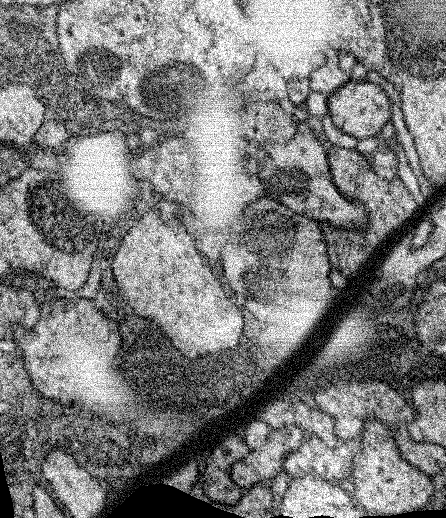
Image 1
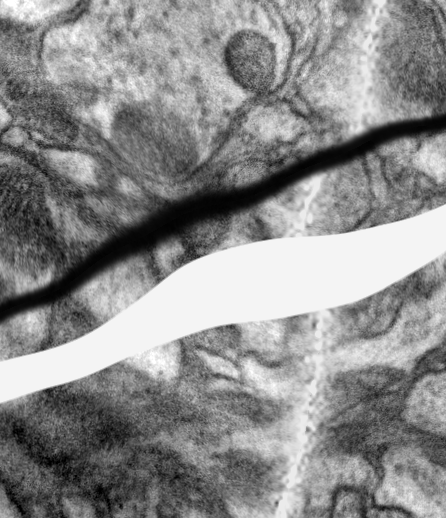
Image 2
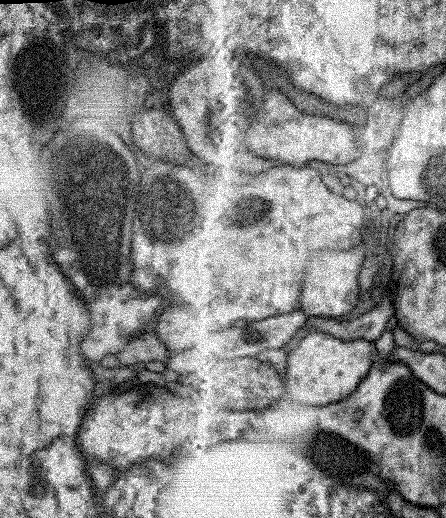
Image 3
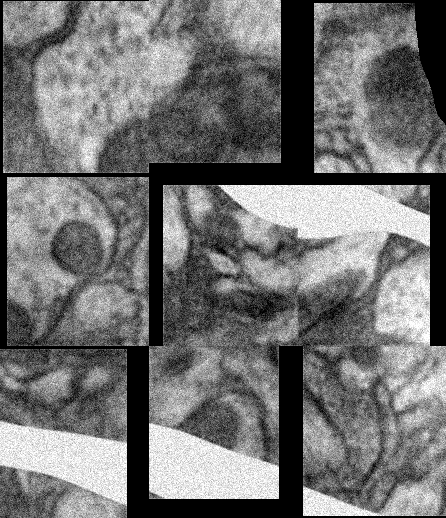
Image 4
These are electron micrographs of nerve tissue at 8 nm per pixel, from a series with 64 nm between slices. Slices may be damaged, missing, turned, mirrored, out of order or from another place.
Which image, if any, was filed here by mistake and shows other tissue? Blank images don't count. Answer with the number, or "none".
3

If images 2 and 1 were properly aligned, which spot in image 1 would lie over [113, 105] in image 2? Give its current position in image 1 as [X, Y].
[136, 69]

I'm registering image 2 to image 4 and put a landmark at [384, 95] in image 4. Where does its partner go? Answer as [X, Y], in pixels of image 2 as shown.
[387, 43]

